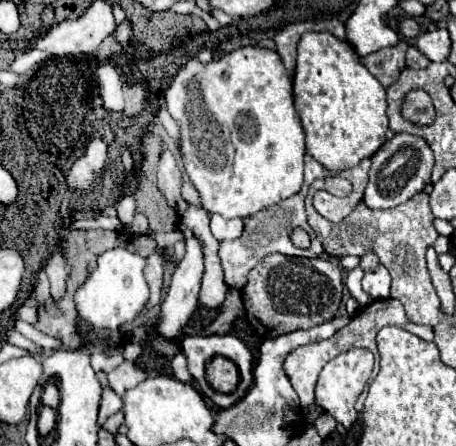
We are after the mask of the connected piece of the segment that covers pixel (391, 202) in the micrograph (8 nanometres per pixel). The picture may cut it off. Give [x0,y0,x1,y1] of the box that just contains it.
[364,133,434,209]

